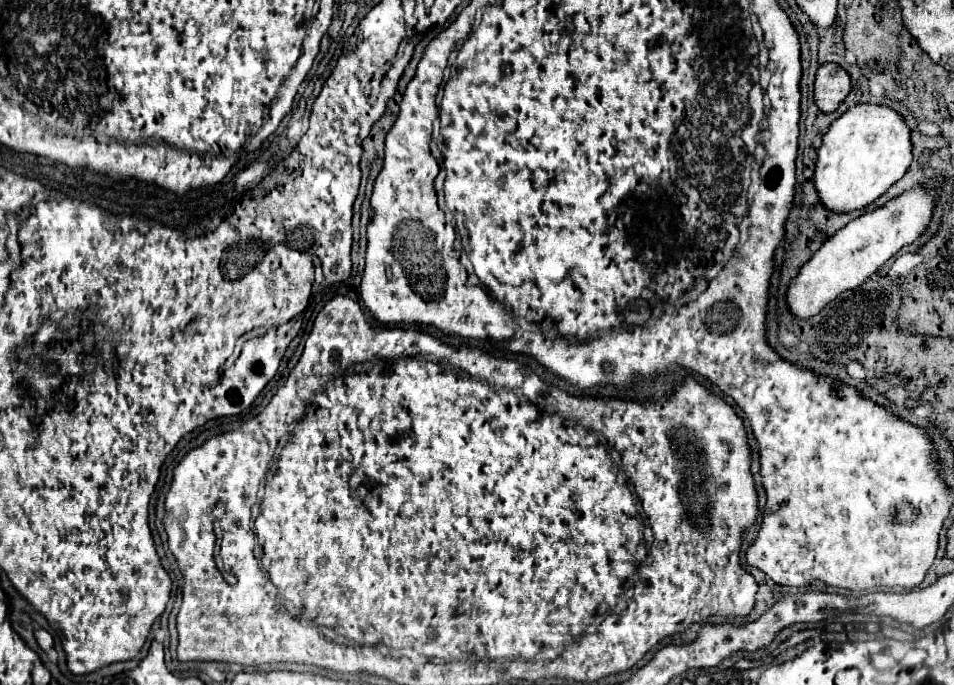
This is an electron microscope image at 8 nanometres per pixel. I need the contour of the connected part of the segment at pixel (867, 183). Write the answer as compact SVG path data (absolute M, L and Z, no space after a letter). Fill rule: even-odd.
M856 104L848 108L838 120L834 120L822 140L816 160L814 184L820 196L820 202L834 212L852 212L872 204L882 196L894 182L898 182L912 162L912 140L906 120L888 106L880 104Z

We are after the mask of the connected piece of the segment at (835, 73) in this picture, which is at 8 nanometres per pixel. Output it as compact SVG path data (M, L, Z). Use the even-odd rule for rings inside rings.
M834 62L822 64L816 72L814 82L814 100L822 112L834 112L840 102L850 94L852 80L850 74Z

